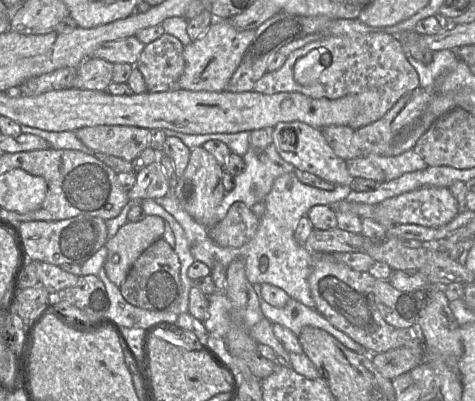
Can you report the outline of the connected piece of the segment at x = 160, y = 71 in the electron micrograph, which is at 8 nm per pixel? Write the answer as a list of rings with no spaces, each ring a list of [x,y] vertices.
[[[166,33],[145,45],[135,66],[144,78],[147,92],[179,89],[177,83],[185,67],[183,50],[182,43]]]

